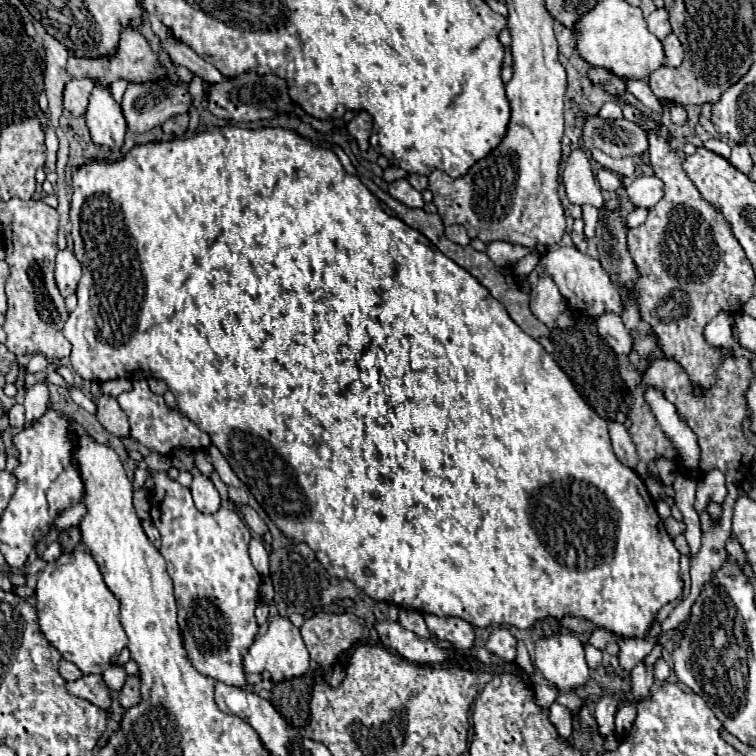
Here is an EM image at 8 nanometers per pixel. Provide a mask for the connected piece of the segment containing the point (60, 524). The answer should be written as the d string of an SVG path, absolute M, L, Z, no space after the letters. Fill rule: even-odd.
M84 504L70 506L70 508L66 508L66 510L64 510L56 520L54 520L54 526L56 526L56 528L70 528L70 526L78 526L84 514L86 514Z

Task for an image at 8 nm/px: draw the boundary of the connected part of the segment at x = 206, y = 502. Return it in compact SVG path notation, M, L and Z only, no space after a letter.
M196 466L191 470L193 476L192 486L190 486L190 492L192 492L192 498L196 508L202 512L202 514L214 514L218 508L220 508L220 494L218 490L214 488L214 484L204 478L198 471Z

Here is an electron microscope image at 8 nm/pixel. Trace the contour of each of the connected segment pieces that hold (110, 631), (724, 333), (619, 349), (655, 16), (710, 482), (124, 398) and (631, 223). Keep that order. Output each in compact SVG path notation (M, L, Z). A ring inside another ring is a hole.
M78 550L72 554L64 554L56 562L50 562L38 576L36 600L42 634L54 648L58 648L64 660L74 662L84 674L104 674L104 670L116 662L122 648L128 644L128 636L120 624L120 600L116 600L116 596L102 580L98 564L94 562L90 552Z
M720 312L706 328L704 328L704 338L712 346L722 346L722 348L732 348L734 338L732 338L732 312Z
M602 314L596 320L600 336L606 340L606 344L620 356L628 354L632 350L632 334L624 328L620 316L616 314Z
M658 8L654 10L650 16L648 16L648 30L658 38L658 40L664 40L672 30L670 30L670 22L668 22L668 12L664 8Z
M712 470L708 472L696 488L696 502L694 502L694 510L702 512L710 502L722 504L726 496L726 486L724 486L724 474L720 470Z
M134 380L132 390L122 392L118 396L120 408L126 412L128 422L130 422L130 436L138 440L142 446L146 446L150 452L158 452L168 456L176 448L188 448L188 450L206 450L212 442L210 436L202 430L198 430L186 416L182 416L178 410L172 410L166 406L164 398L160 394L154 394L148 388L148 382Z
M636 208L634 212L628 214L628 218L626 218L626 226L628 226L628 228L638 228L640 224L644 224L646 214L648 214L648 210L644 210L644 208Z

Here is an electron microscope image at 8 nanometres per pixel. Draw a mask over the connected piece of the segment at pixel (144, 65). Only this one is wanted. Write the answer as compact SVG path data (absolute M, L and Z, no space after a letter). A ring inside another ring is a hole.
M124 26L120 32L120 40L116 44L116 52L112 56L104 58L68 58L68 72L76 78L92 78L104 86L110 86L118 78L126 78L128 82L148 82L148 80L160 80L166 76L164 68L158 66L158 56L150 50L146 38L138 34L132 26Z

